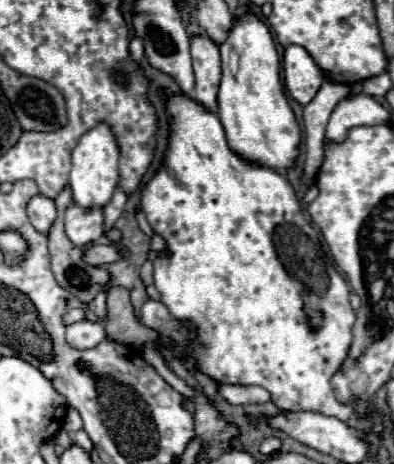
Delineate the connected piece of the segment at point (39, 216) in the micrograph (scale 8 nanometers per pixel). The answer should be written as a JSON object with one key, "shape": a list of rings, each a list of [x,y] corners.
{"shape":[[[35,195],[27,205],[27,215],[35,229],[39,229],[41,233],[47,233],[51,223],[55,221],[55,215],[57,215],[55,201],[45,195]]]}

